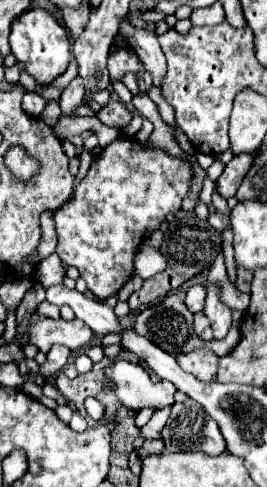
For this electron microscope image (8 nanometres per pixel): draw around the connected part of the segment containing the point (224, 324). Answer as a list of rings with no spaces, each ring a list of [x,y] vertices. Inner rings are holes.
[[[207,287],[207,303],[203,313],[207,315],[211,329],[213,329],[213,339],[225,339],[231,327],[231,311],[219,301],[219,287]]]

